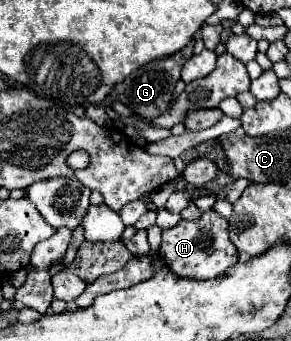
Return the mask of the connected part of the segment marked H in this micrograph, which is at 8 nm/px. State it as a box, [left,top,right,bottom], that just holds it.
[160,209,238,279]

